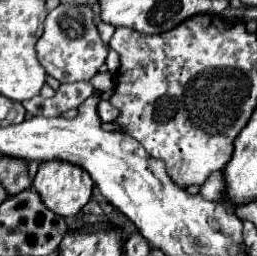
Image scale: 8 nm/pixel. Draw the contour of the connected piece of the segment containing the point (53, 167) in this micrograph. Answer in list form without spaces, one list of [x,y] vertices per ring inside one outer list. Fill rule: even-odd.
[[[51,160],[41,162],[33,188],[47,208],[65,218],[75,216],[89,202],[93,180],[83,168],[71,162]]]

